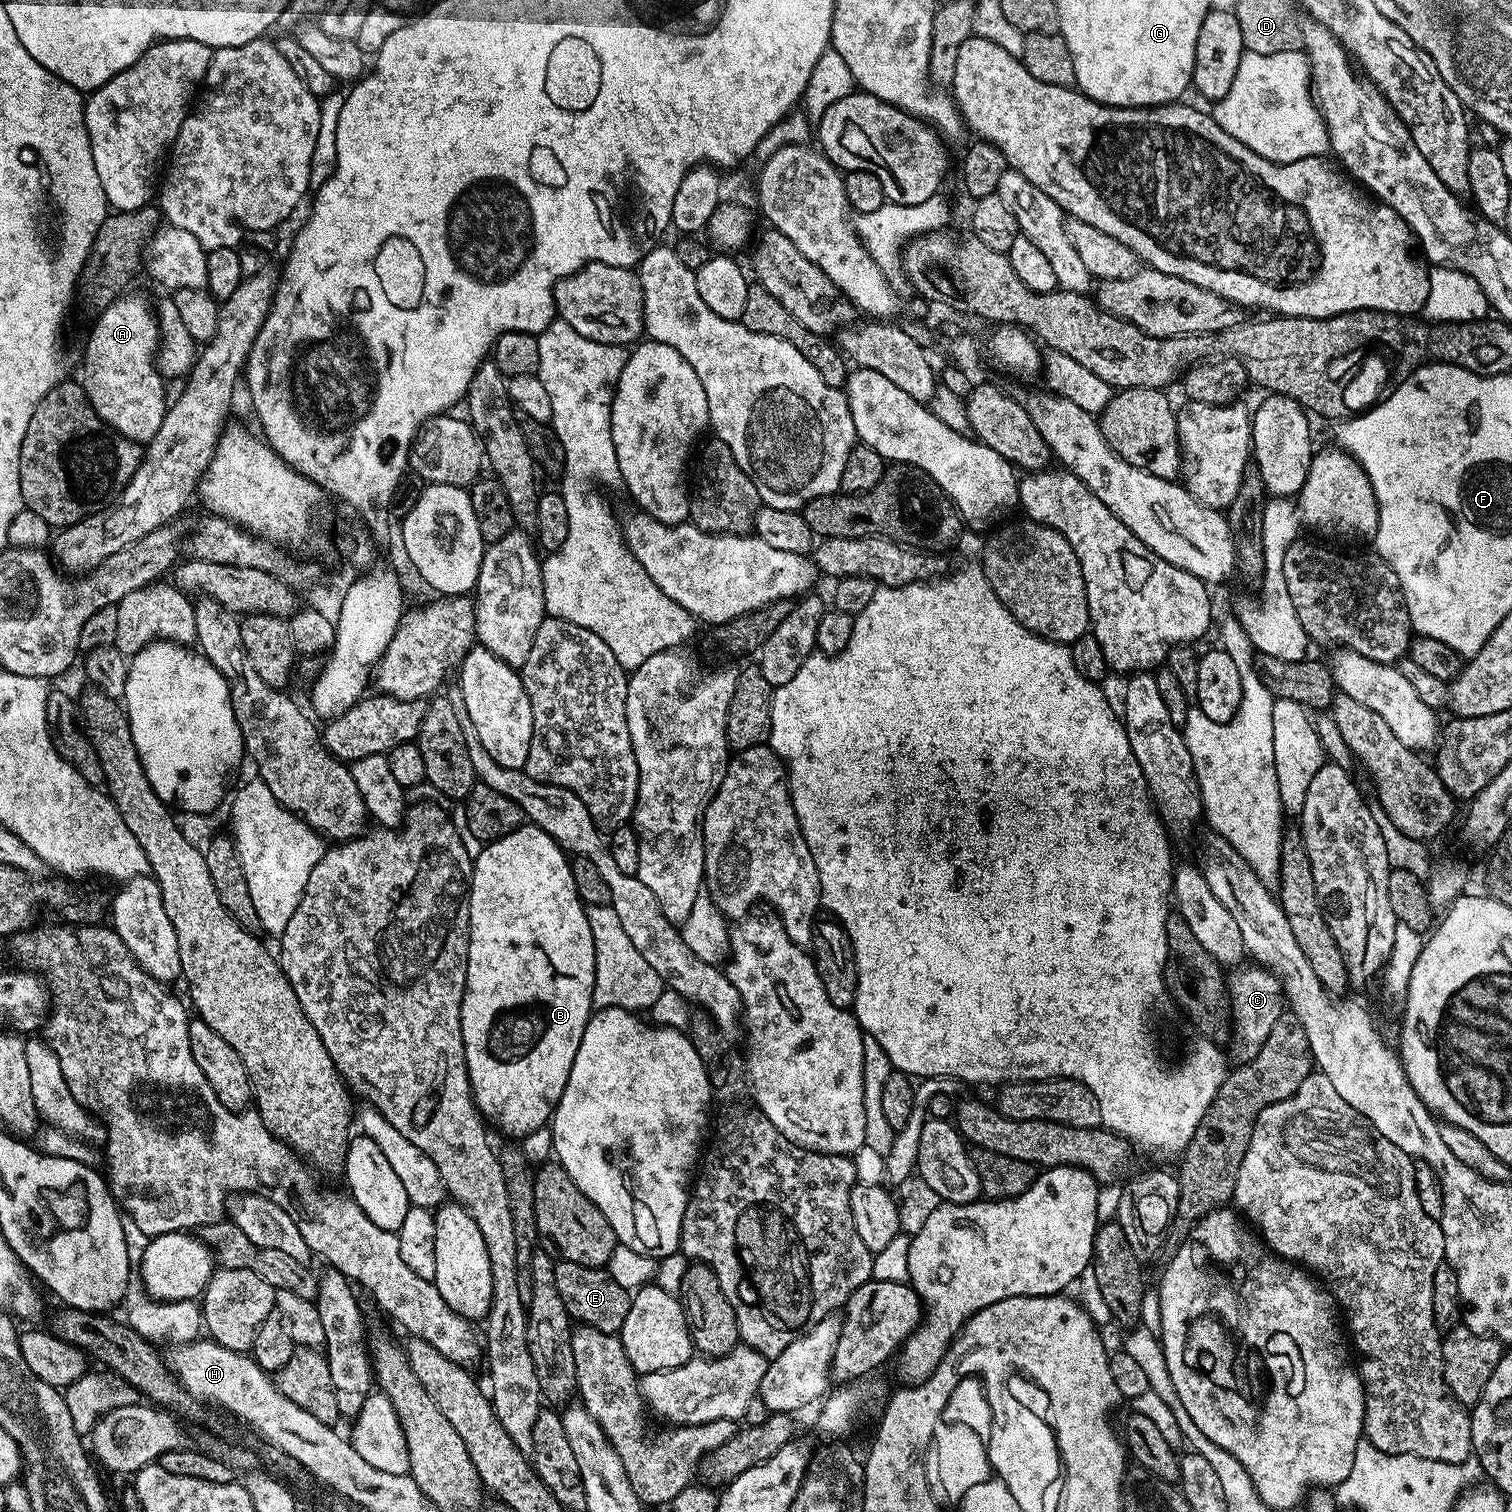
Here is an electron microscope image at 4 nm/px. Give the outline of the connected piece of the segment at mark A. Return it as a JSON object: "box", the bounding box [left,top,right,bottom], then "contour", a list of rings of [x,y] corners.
{"box":[84,291,169,442],"contour":[[[129,291],[119,296],[106,310],[95,317],[96,329],[88,336],[88,353],[84,356],[84,393],[94,406],[98,418],[115,432],[120,432],[133,442],[147,442],[158,434],[160,417],[168,411],[169,397],[160,397],[160,385],[165,379],[156,368],[156,353],[160,347],[160,324],[156,320],[153,301]]]}

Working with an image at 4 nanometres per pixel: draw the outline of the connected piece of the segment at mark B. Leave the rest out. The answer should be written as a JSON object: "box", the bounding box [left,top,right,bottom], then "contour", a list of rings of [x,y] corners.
{"box":[462,822,594,1138],"contour":[[[531,822],[520,825],[518,830],[506,834],[497,840],[489,840],[484,848],[474,856],[472,878],[468,894],[468,973],[462,998],[462,1042],[466,1054],[468,1077],[472,1087],[472,1097],[480,1115],[493,1129],[505,1132],[508,1136],[523,1138],[534,1130],[545,1127],[552,1119],[556,1104],[566,1090],[566,1082],[570,1078],[570,1066],[574,1066],[574,1054],[578,1054],[578,1046],[582,1042],[582,1034],[586,1030],[586,1022],[594,1011],[592,991],[594,990],[594,934],[590,934],[588,908],[574,886],[574,874],[569,857],[546,830],[536,827]]]}

